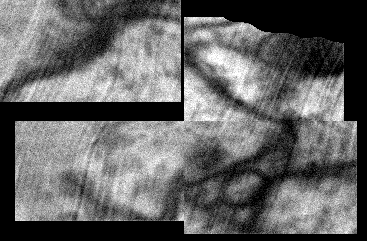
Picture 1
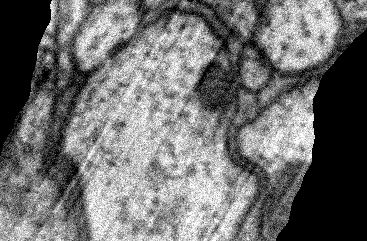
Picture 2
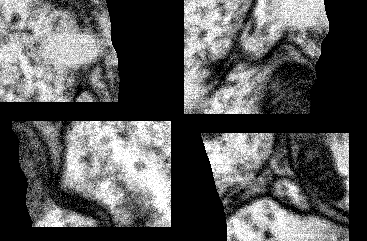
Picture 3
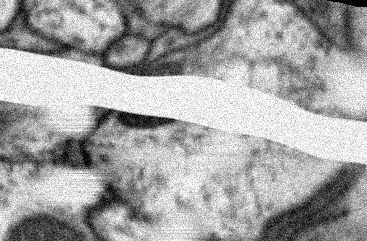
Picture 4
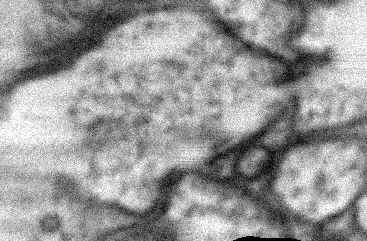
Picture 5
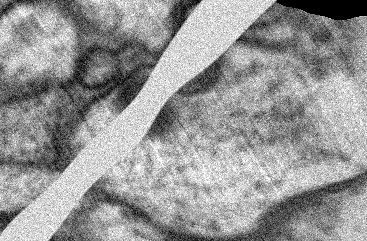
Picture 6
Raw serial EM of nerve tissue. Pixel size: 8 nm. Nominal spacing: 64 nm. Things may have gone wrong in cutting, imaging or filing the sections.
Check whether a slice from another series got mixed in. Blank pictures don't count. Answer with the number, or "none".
none

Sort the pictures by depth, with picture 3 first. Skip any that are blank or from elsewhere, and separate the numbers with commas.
3, 4, 2, 6, 1, 5

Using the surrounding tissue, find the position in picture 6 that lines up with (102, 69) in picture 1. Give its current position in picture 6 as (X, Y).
(275, 190)

